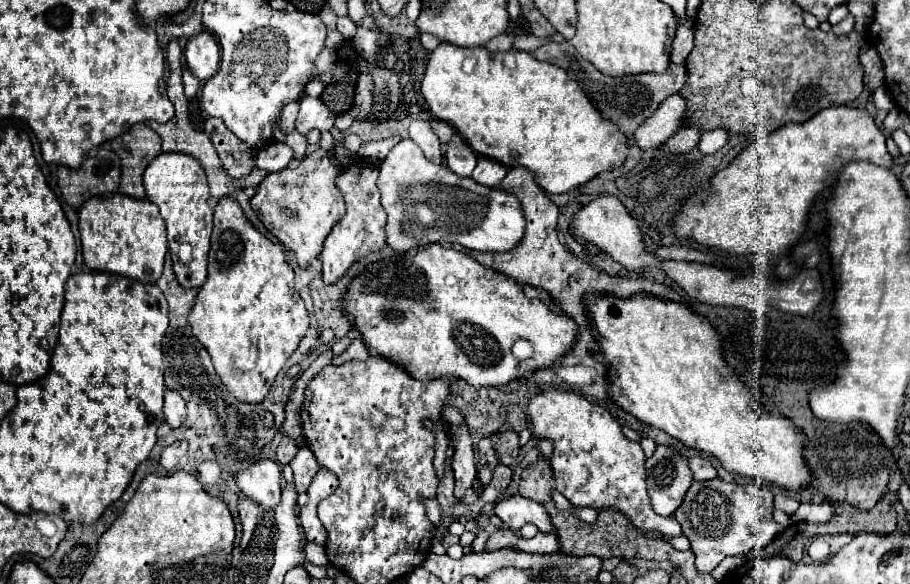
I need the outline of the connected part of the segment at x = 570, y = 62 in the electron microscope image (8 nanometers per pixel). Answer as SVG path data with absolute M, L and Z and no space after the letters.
M546 43L542 47L538 47L536 51L532 51L532 55L538 61L548 61L560 69L564 69L568 75L574 75L574 79L578 83L584 85L586 95L590 97L590 101L602 111L604 119L610 119L612 123L618 123L620 129L632 137L634 131L660 107L660 103L670 97L670 69L684 69L684 65L670 65L664 73L644 73L644 75L626 75L626 77L608 77L602 75L594 65L590 65L586 59L582 59L578 55L578 51L568 43Z

